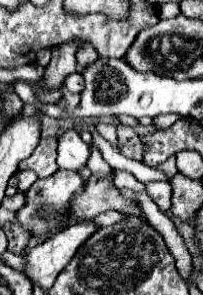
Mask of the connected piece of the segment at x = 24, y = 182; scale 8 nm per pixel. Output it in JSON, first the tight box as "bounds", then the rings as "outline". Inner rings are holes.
{"bounds":[16,170,38,192],"outline":[[[30,170],[17,171],[16,175],[18,177],[17,189],[20,192],[27,191],[31,185],[38,179],[37,175]]]}

